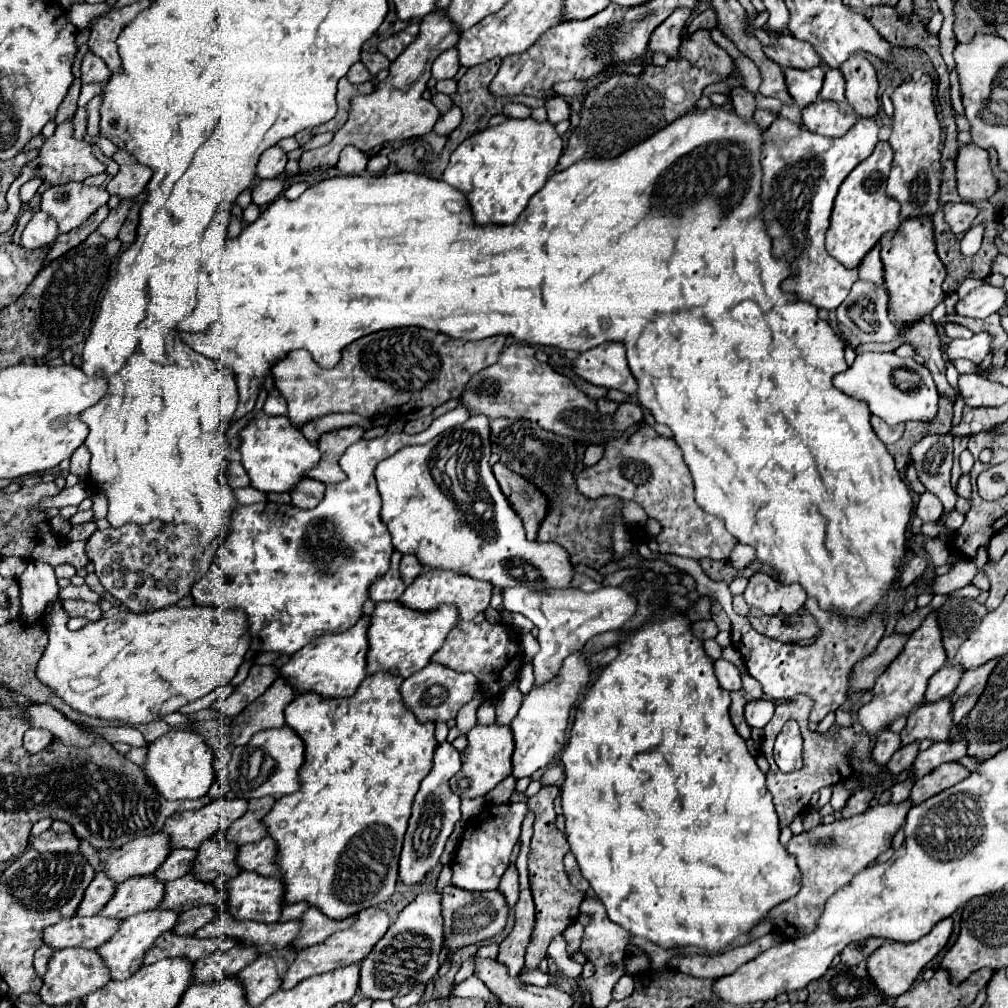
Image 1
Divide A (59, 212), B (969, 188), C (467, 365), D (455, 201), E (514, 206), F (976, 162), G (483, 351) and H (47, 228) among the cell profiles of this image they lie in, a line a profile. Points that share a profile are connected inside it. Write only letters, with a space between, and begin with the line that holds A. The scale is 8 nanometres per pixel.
A
B F
C G
D
E
H

